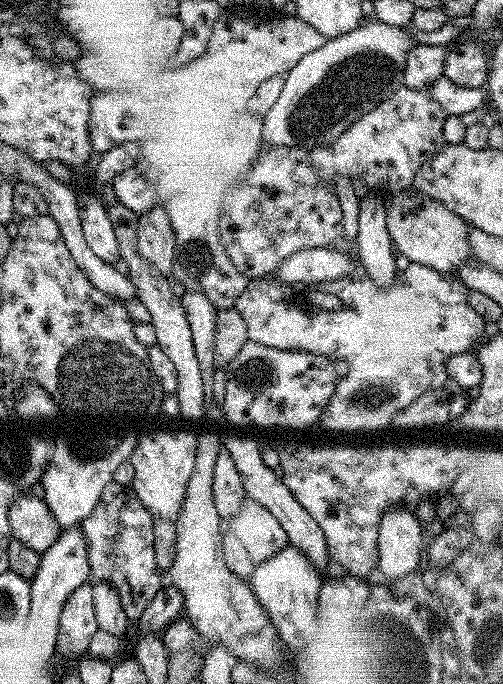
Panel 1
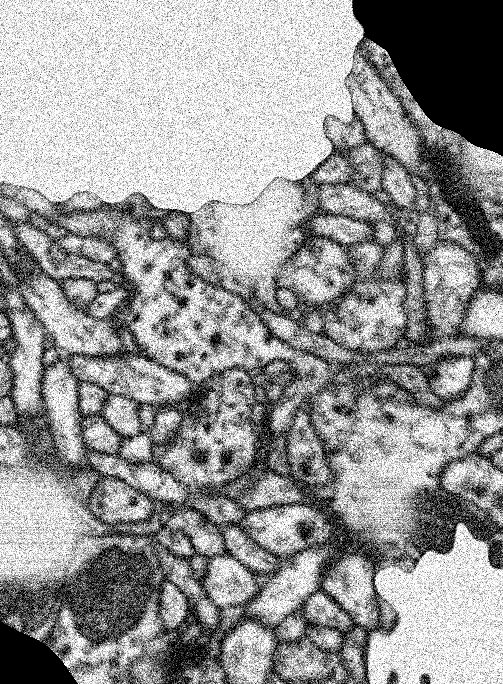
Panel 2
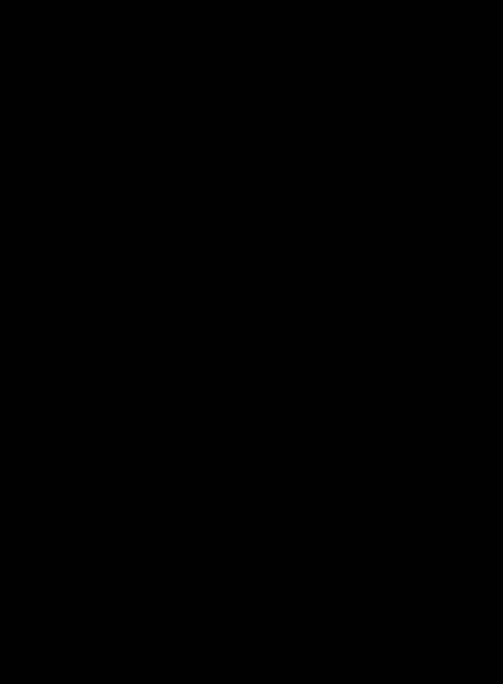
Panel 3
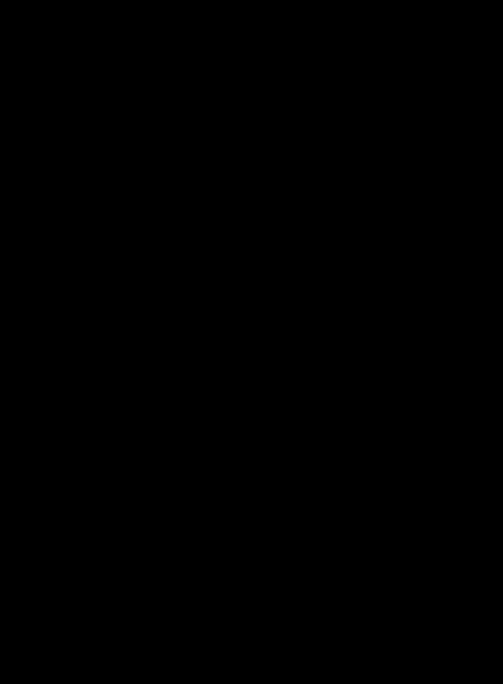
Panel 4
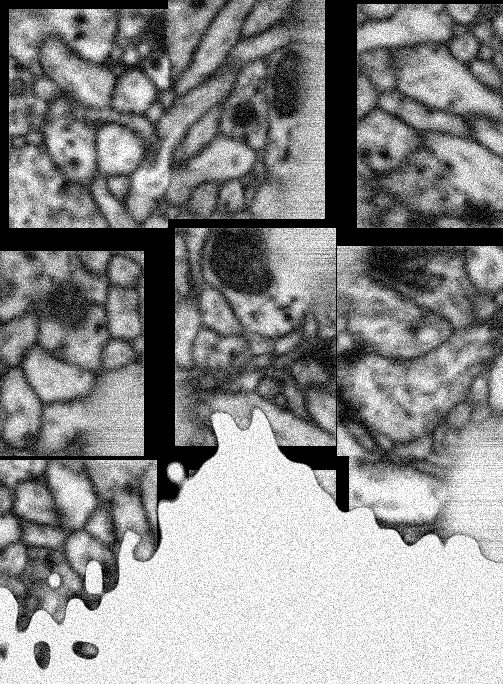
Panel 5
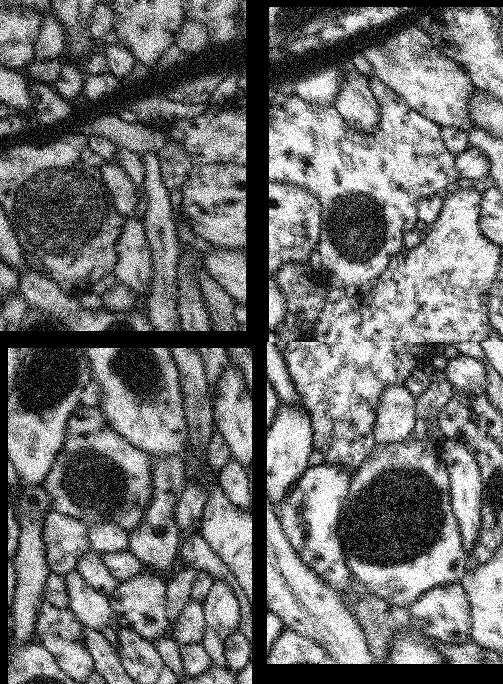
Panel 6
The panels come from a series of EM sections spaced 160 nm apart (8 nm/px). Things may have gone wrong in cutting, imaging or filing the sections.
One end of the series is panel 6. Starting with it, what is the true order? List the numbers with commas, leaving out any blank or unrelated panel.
6, 1, 5, 2

